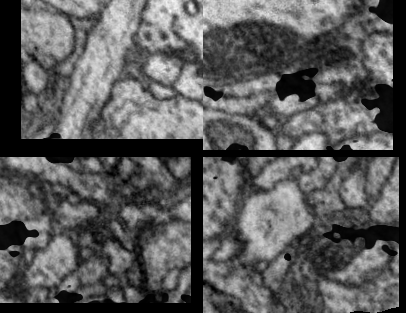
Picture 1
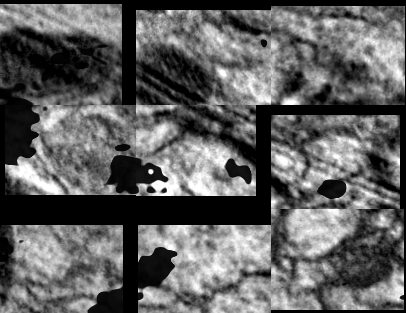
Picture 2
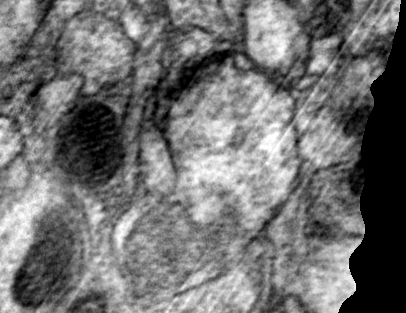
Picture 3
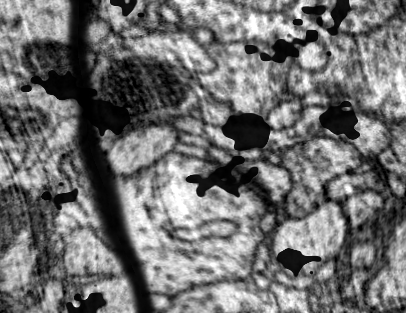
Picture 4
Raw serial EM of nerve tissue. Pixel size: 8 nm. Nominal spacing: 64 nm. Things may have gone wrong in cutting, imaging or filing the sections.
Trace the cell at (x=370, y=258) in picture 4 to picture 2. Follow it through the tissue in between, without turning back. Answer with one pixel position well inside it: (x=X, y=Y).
(x=384, y=218)

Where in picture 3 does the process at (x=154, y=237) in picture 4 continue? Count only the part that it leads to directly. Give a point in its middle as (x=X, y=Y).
(x=213, y=103)

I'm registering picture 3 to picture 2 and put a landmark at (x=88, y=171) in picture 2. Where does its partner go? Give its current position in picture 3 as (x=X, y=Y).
(x=179, y=261)

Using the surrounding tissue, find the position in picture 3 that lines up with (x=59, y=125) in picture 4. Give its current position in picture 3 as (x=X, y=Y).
(x=102, y=285)

